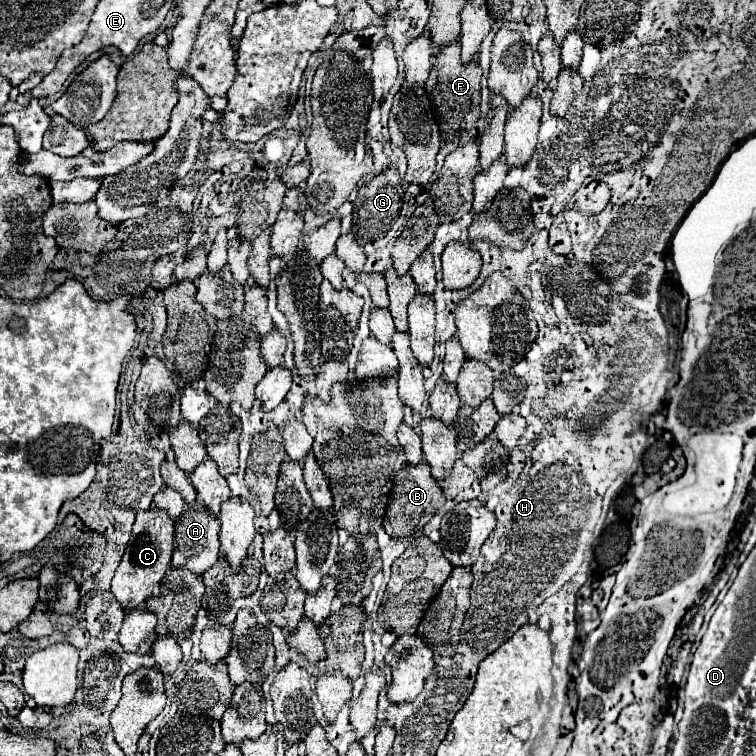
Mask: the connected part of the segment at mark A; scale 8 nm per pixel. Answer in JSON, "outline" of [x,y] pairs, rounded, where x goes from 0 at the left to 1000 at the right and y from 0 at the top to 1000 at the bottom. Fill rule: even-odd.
{"outline":[[[255,664],[242,675],[242,680],[231,688],[231,725],[229,725],[229,749],[247,749],[258,754],[258,759],[269,759],[279,751],[290,738],[290,688],[279,680],[266,664]]]}

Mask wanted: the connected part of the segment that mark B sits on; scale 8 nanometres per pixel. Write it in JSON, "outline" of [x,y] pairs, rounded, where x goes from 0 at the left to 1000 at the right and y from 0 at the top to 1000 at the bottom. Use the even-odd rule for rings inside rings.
{"outline":[[[536,611],[533,622],[520,638],[520,656],[512,667],[509,683],[507,683],[507,698],[520,712],[544,712],[549,701],[560,701],[560,696],[573,685],[581,669],[589,667],[589,656],[578,640],[578,635],[570,630],[570,619],[565,614],[544,616]]]}

